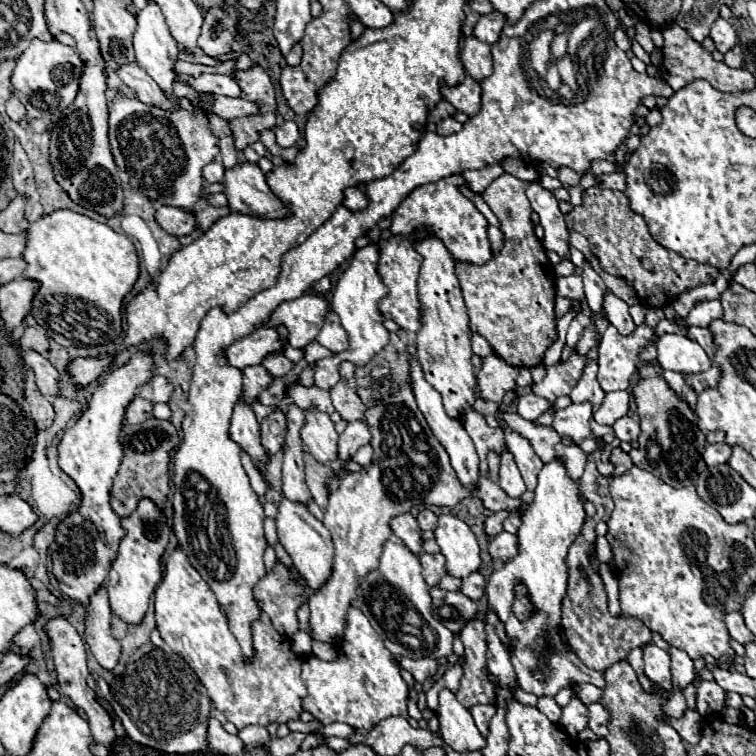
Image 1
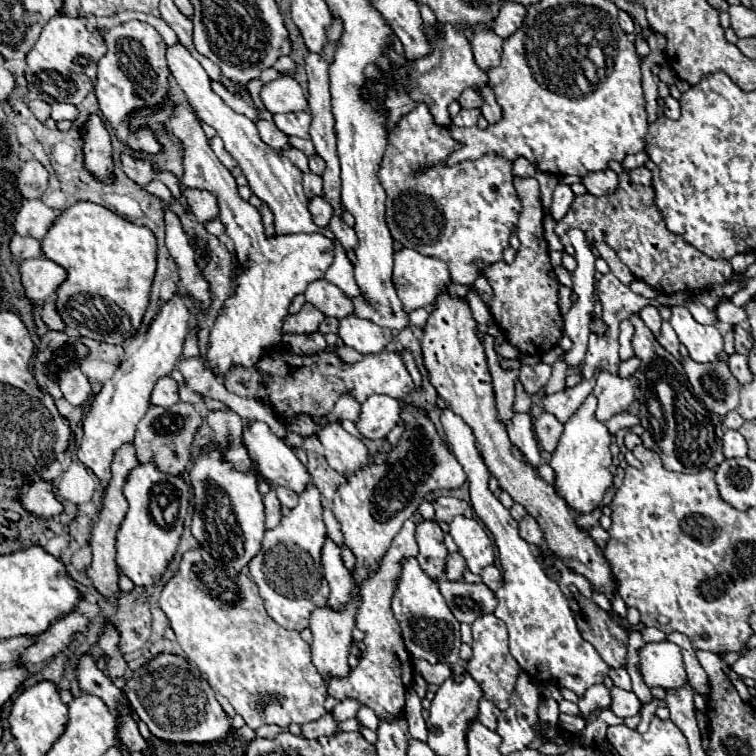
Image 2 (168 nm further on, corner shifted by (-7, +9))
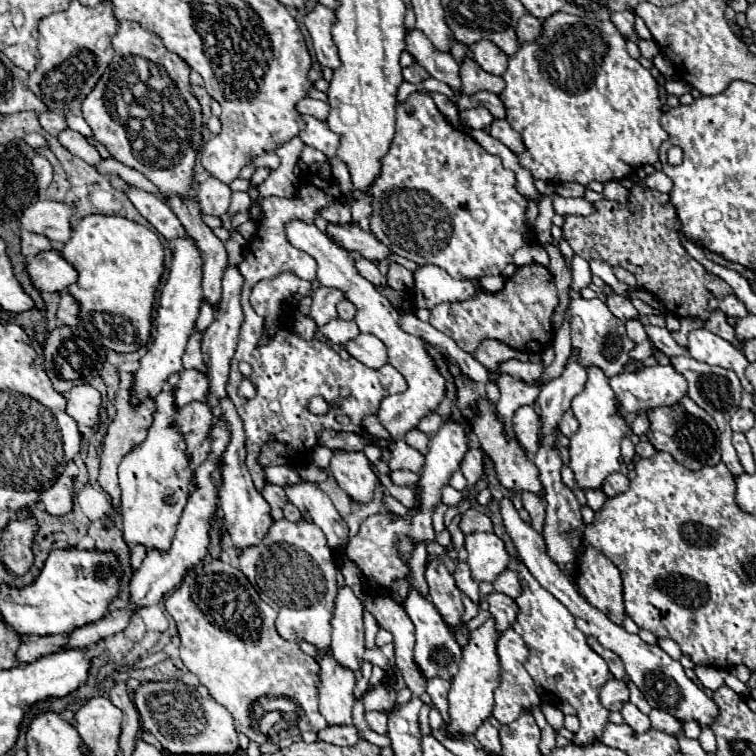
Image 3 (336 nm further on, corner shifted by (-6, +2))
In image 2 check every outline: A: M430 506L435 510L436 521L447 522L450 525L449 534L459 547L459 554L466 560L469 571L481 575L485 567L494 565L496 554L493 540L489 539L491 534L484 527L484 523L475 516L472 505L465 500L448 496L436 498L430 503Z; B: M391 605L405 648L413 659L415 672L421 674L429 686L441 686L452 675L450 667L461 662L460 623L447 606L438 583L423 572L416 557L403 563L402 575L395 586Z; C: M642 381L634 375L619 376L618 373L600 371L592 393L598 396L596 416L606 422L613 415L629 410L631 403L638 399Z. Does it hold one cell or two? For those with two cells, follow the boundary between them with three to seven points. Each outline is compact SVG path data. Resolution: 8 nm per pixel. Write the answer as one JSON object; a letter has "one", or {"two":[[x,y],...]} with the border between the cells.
{"A":{"two":[[475,516],[465,517],[458,515],[450,525]]},"B":{"two":[[413,660],[421,658],[431,663],[440,662],[450,666]]},"C":"one"}

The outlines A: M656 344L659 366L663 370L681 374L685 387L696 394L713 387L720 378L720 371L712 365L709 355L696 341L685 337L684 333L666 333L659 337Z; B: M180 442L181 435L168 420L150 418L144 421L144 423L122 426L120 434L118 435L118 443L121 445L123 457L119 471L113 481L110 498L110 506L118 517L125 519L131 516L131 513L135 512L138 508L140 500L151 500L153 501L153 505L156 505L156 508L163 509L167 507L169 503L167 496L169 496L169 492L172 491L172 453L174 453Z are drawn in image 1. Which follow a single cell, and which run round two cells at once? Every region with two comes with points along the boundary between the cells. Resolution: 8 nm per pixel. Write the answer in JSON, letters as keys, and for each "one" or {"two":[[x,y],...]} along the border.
{"A":{"two":[[713,366],[699,372],[680,373]]},"B":"one"}

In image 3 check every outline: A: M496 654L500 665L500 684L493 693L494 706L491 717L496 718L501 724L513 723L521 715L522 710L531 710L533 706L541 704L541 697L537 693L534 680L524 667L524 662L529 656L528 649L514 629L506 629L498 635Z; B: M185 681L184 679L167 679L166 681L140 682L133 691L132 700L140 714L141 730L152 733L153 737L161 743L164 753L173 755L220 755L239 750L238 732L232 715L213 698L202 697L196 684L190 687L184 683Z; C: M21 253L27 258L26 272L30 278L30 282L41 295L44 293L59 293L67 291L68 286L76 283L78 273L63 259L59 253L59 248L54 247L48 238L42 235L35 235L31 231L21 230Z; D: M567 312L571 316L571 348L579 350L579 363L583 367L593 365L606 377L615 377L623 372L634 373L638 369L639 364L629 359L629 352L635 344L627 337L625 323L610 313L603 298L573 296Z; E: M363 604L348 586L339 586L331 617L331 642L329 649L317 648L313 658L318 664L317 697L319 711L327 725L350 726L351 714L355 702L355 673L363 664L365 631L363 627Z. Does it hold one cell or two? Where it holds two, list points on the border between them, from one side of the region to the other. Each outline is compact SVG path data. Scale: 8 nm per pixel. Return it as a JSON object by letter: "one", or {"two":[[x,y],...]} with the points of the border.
{"A":"one","B":"one","C":{"two":[[53,246],[49,250],[43,250],[27,258]]},"D":"one","E":{"two":[[329,649],[331,656],[336,661],[353,672]]}}

